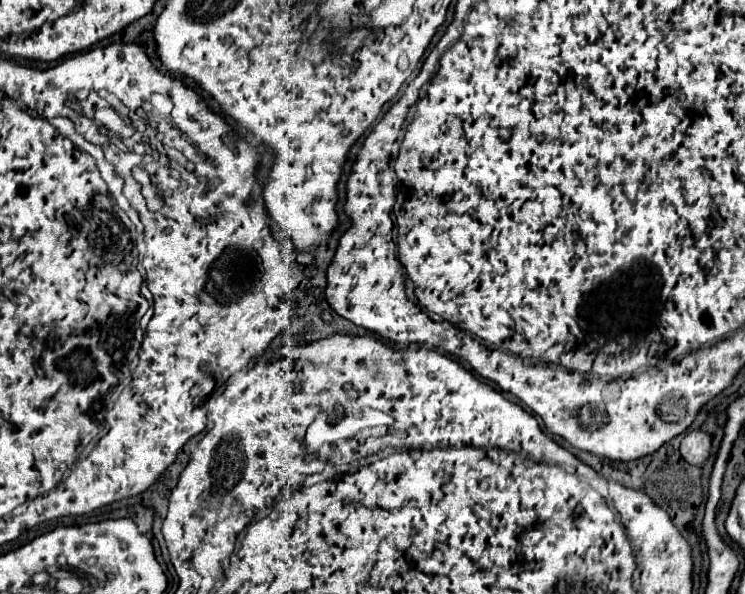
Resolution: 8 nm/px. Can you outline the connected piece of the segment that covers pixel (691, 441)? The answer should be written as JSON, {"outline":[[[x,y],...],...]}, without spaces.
{"outline":[[[704,431],[686,433],[680,445],[680,453],[686,459],[686,463],[698,465],[698,467],[704,465],[704,461],[710,457],[710,449],[712,449],[712,441],[710,441],[710,435]]]}

